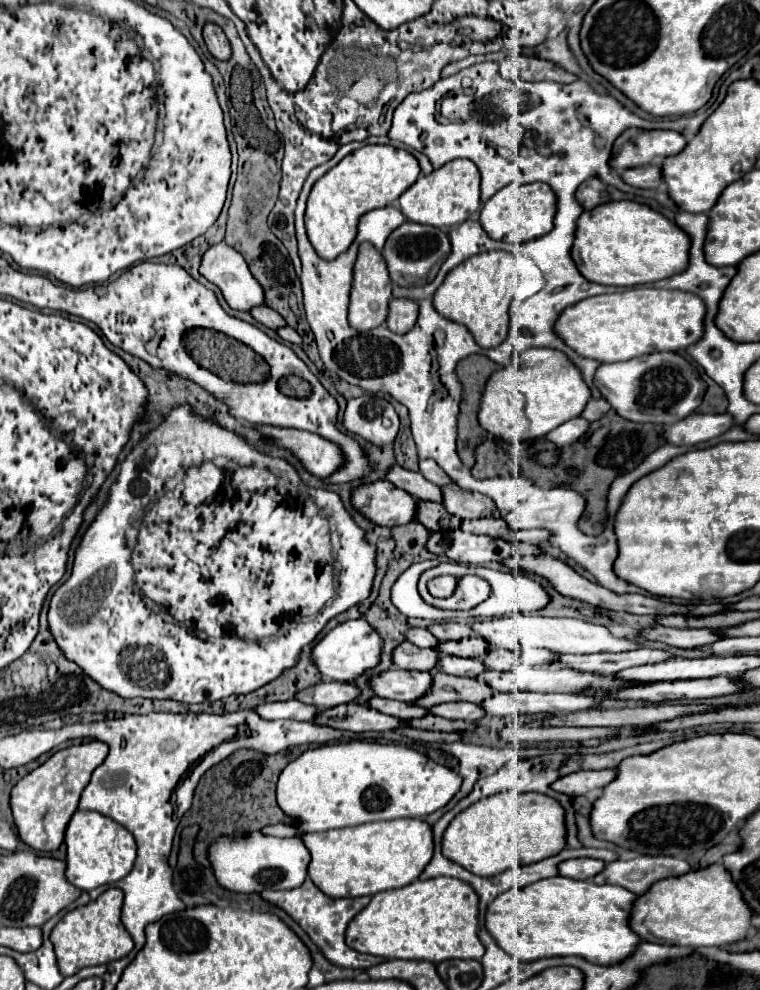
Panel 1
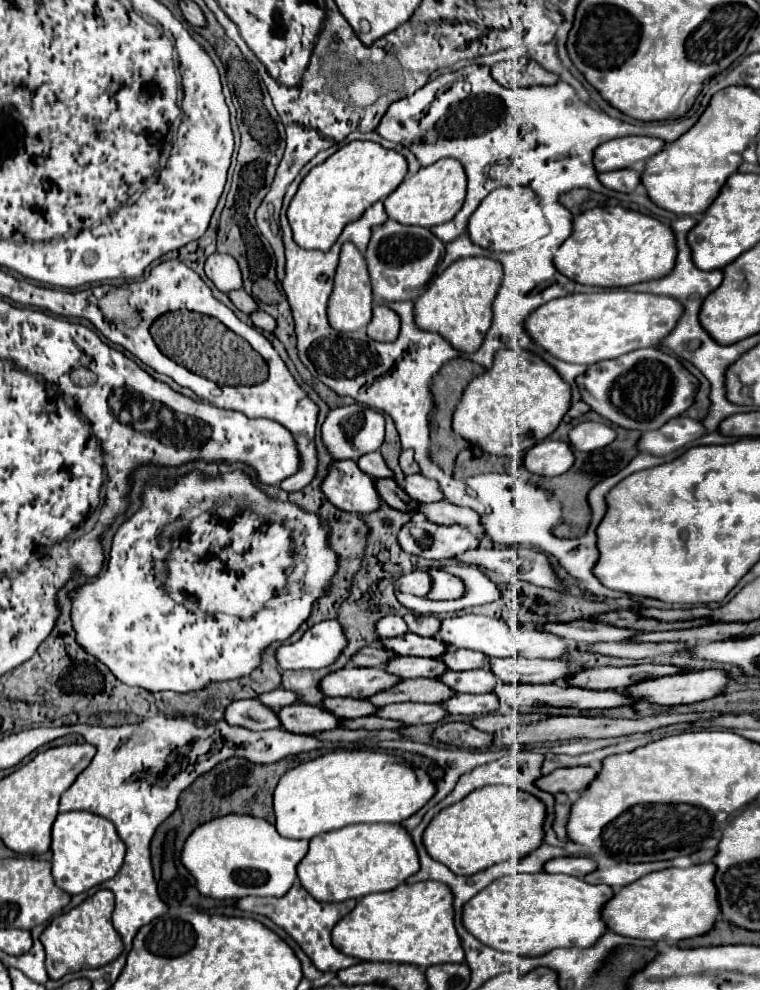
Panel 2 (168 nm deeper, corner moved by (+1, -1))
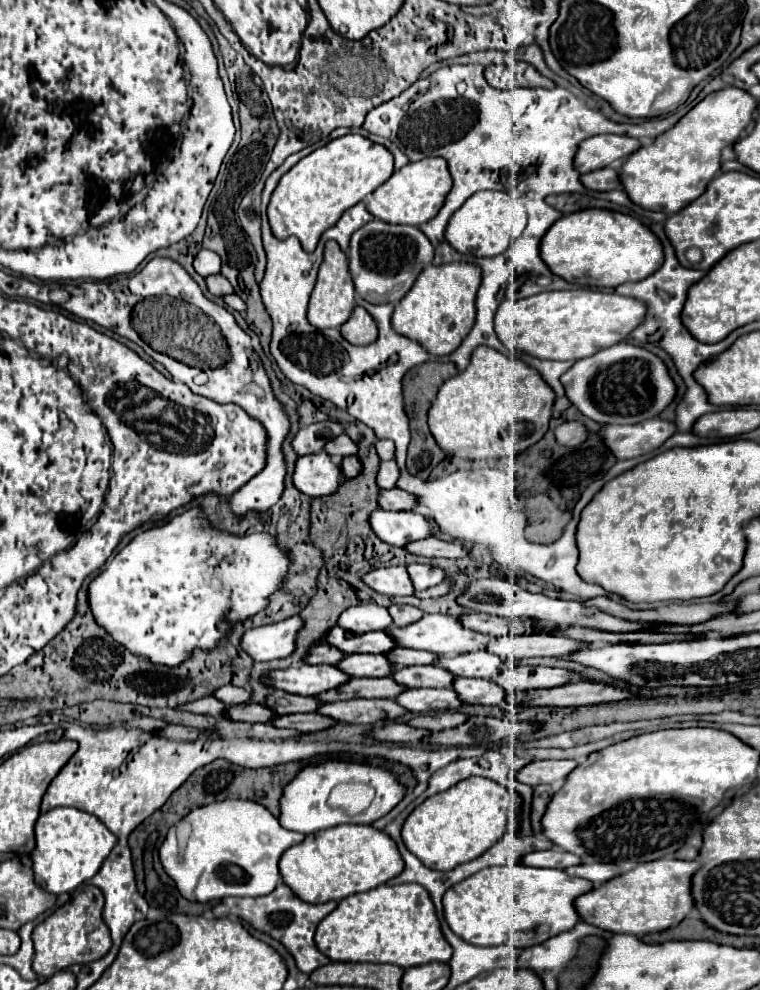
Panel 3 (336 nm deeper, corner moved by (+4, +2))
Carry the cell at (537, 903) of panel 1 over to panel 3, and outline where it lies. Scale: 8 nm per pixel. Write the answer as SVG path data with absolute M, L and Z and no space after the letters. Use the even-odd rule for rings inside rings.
M523 864L479 870L443 896L445 918L451 930L477 946L511 944L515 948L537 946L579 922L575 898L593 890L593 882L567 876L563 870L531 868Z

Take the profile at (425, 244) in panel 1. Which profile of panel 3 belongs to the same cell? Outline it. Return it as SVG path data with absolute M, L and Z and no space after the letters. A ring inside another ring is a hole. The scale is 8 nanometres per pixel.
M375 218L361 226L361 230L357 230L351 238L349 272L353 274L355 290L363 296L363 300L371 304L397 304L417 280L417 264L431 264L433 254L433 244L417 226L393 226Z

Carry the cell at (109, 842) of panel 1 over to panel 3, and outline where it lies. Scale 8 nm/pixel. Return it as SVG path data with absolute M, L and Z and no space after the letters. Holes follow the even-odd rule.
M53 808L41 814L37 820L35 840L37 846L31 852L31 858L37 884L57 896L63 892L73 892L81 884L89 882L117 844L117 836L113 836L101 820L77 808Z

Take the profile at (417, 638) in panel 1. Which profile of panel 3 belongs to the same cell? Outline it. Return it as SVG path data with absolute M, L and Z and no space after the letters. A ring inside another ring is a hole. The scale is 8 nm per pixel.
M367 602L361 606L353 606L341 614L339 626L351 630L355 634L365 634L373 630L385 630L393 624L393 618L387 608L377 606L375 602Z

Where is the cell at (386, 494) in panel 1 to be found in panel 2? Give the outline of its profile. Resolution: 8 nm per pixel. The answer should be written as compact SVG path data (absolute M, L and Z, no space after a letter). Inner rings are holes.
M332 461L326 479L320 483L324 497L342 511L370 513L380 507L374 479L358 469L356 461Z

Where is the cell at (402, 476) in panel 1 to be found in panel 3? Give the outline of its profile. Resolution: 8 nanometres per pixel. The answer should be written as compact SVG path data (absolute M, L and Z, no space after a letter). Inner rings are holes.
M345 436L345 438L335 438L333 442L329 442L329 446L325 446L325 452L329 452L333 460L335 460L335 456L339 460L343 460L347 456L357 456L359 448L357 448L357 444L349 436Z

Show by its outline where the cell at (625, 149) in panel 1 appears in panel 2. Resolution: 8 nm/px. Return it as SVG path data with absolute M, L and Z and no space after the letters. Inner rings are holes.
M618 137L610 139L594 151L594 169L598 173L630 167L640 159L650 159L664 147L656 137Z

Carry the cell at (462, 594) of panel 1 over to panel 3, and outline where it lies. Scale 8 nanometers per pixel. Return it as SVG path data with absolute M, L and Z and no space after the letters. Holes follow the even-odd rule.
M413 564L407 568L415 590L427 590L429 586L441 584L445 580L445 572L431 564Z

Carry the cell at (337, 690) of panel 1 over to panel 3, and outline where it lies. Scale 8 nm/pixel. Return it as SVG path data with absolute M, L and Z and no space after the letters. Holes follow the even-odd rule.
M221 686L221 690L217 690L217 694L213 696L229 706L235 706L235 704L247 704L251 700L251 690L237 686Z

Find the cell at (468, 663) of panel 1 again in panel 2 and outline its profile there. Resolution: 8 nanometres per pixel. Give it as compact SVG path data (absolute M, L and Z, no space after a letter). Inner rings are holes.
M396 655L396 661L388 661L388 665L382 665L388 669L388 673L396 673L400 679L410 677L438 677L446 671L446 665L438 659L424 659L424 657L400 657Z

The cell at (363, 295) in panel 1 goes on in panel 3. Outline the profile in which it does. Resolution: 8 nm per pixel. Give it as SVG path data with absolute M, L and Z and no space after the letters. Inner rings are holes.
M327 242L317 286L309 300L309 322L313 322L313 326L317 326L319 330L341 328L353 314L353 308L355 308L355 284L349 274L349 258L337 242Z

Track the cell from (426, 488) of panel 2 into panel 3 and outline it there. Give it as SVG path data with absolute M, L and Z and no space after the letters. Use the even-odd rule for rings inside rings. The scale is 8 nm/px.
M393 460L389 462L381 462L381 470L379 470L379 476L377 476L377 484L385 490L389 488L397 488L397 480L399 480L399 468Z

